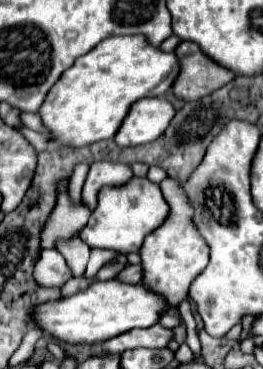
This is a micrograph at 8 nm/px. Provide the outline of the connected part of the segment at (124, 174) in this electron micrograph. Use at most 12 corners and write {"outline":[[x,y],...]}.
{"outline":[[122,162],[90,166],[82,202],[96,208],[102,186],[122,186],[132,168]]}

